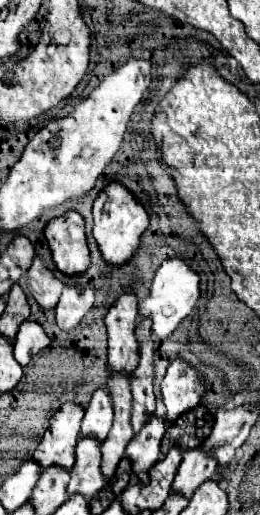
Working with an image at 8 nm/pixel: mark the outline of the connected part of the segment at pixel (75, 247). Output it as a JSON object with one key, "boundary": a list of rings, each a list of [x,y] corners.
{"boundary":[[[66,211],[62,217],[50,219],[44,235],[48,239],[56,267],[66,275],[84,273],[90,263],[88,241],[84,233],[84,217],[78,211]]]}

